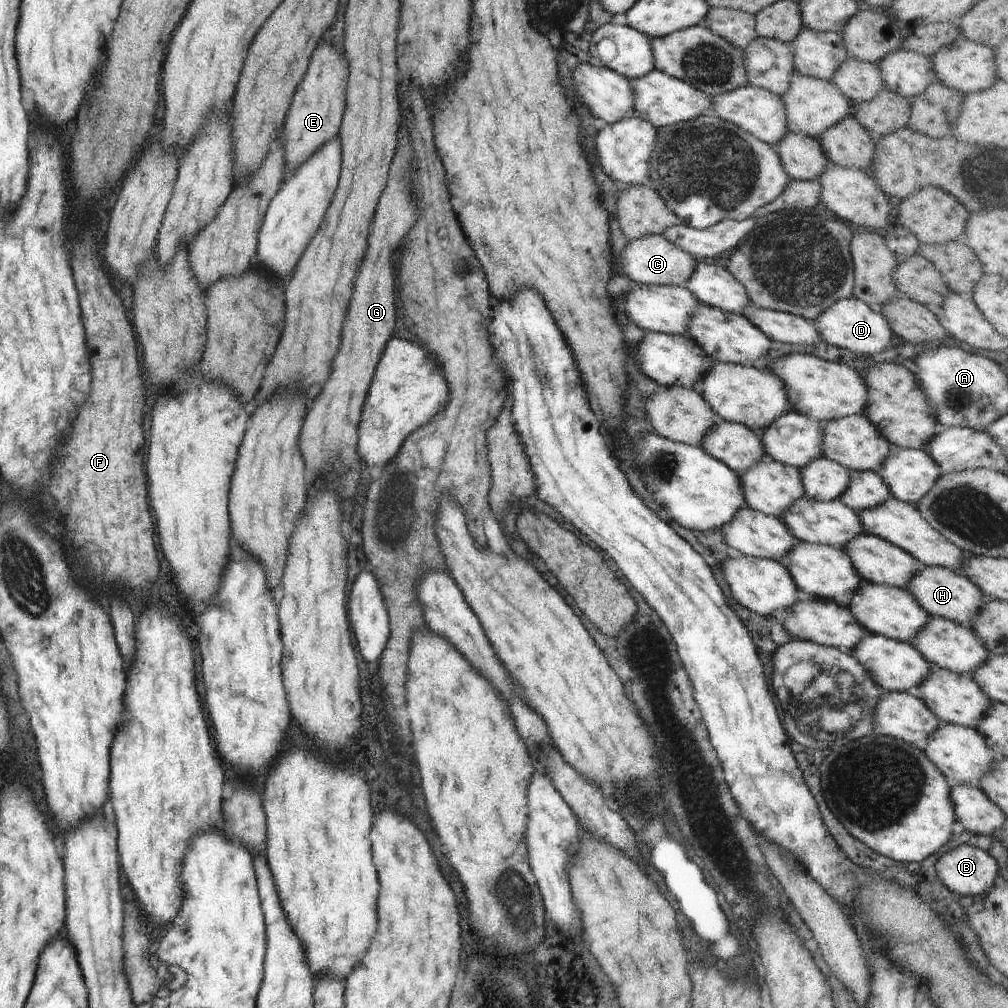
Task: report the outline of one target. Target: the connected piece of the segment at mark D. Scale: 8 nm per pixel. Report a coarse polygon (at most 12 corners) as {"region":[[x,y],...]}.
{"region":[[840,299],[814,324],[821,340],[866,356],[897,342],[880,312]]}

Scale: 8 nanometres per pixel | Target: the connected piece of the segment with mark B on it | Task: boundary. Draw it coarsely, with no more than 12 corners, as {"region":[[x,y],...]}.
{"region":[[967,844],[940,855],[946,888],[985,895],[1000,881],[992,855]]}

